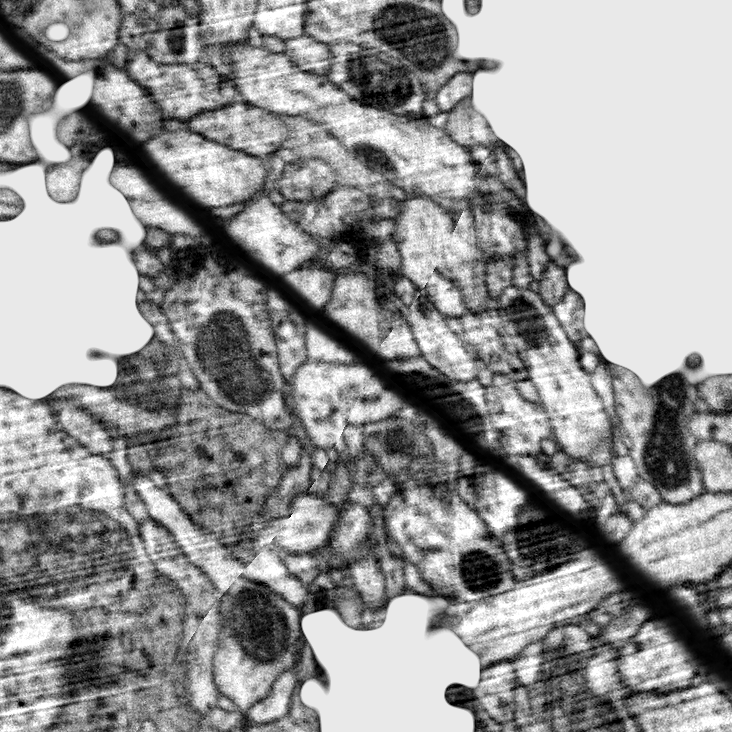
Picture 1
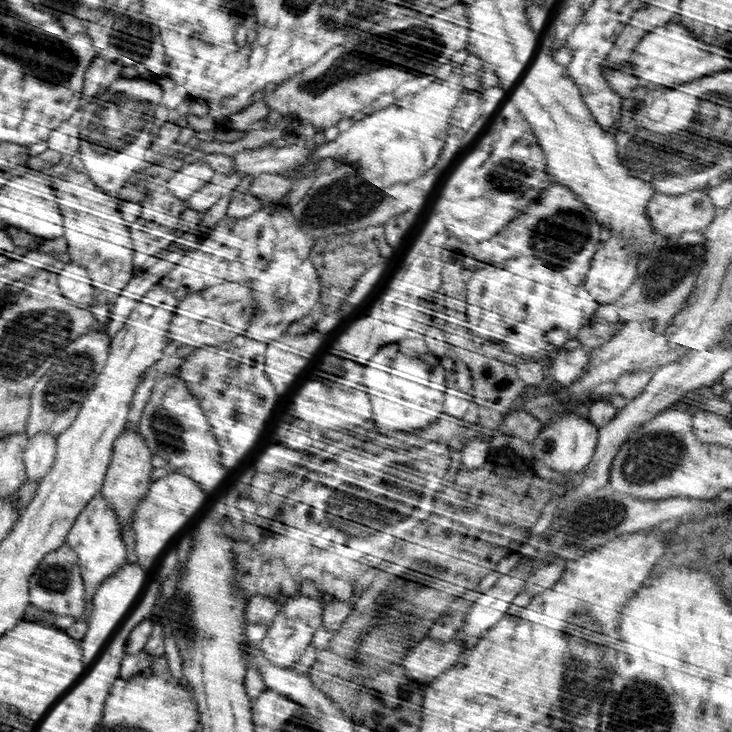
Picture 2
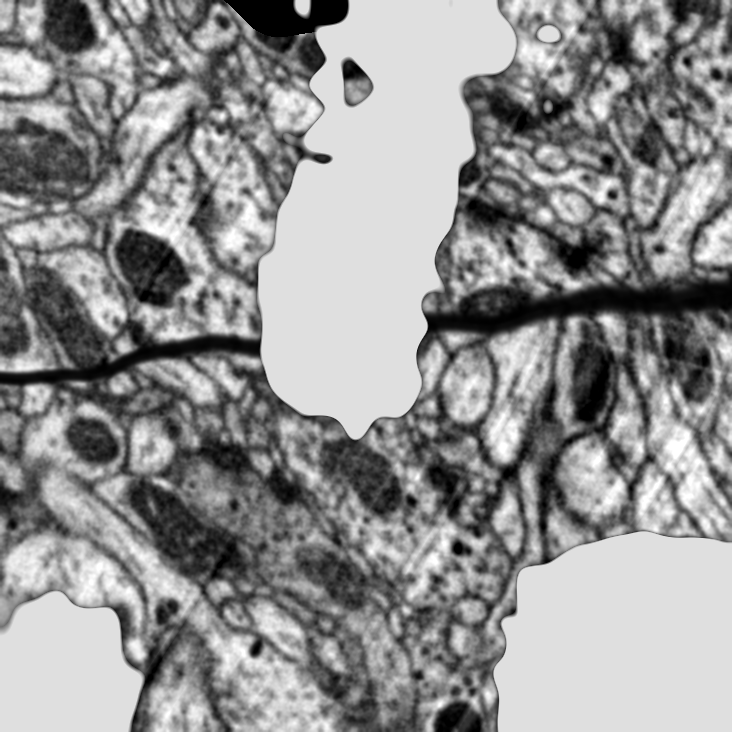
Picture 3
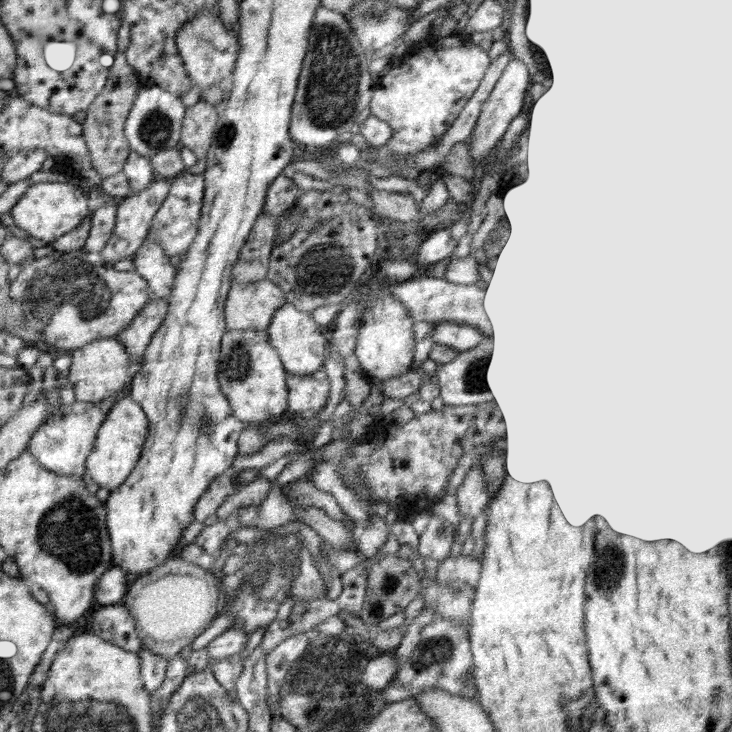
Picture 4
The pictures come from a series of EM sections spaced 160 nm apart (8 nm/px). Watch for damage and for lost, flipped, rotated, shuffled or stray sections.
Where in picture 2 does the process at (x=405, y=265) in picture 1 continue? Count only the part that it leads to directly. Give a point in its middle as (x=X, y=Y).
(x=216, y=315)

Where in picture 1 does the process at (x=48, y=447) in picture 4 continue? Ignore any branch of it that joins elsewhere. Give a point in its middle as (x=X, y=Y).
(x=178, y=93)

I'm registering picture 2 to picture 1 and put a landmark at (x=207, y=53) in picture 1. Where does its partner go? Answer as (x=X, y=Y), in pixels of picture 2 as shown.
(x=55, y=541)

